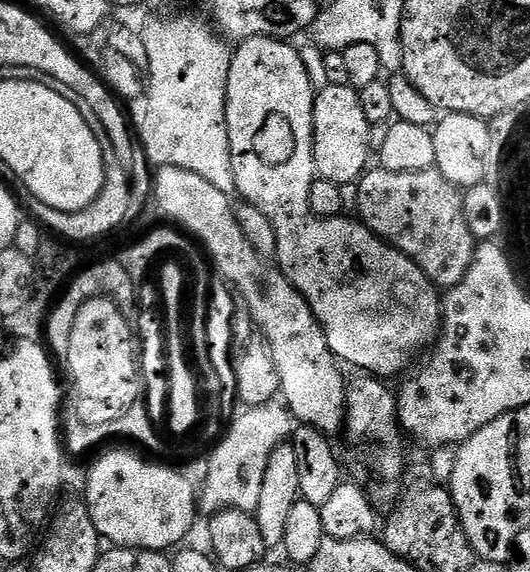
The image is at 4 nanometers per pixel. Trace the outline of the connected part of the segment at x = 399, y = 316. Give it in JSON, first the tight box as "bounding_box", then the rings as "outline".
{"bounding_box":[226,38,442,380],"outline":[[[253,38],[247,42],[237,43],[236,49],[230,55],[230,67],[228,68],[228,84],[226,85],[226,127],[228,128],[228,144],[230,145],[230,159],[232,160],[232,176],[234,177],[234,189],[245,201],[250,202],[268,220],[272,220],[272,228],[276,228],[276,265],[287,278],[306,297],[306,303],[312,308],[314,318],[320,325],[324,336],[328,340],[328,348],[333,352],[339,363],[347,367],[355,366],[355,371],[365,372],[370,376],[377,376],[383,380],[391,380],[397,374],[405,375],[414,357],[427,348],[433,347],[438,341],[442,329],[442,298],[430,277],[428,277],[416,263],[408,256],[404,256],[394,247],[381,238],[371,234],[370,229],[362,225],[361,221],[351,220],[346,216],[339,216],[333,220],[320,220],[317,214],[312,212],[308,204],[308,192],[315,180],[314,173],[314,95],[316,86],[310,83],[310,74],[306,71],[306,62],[293,50],[289,41],[280,38]]]}

